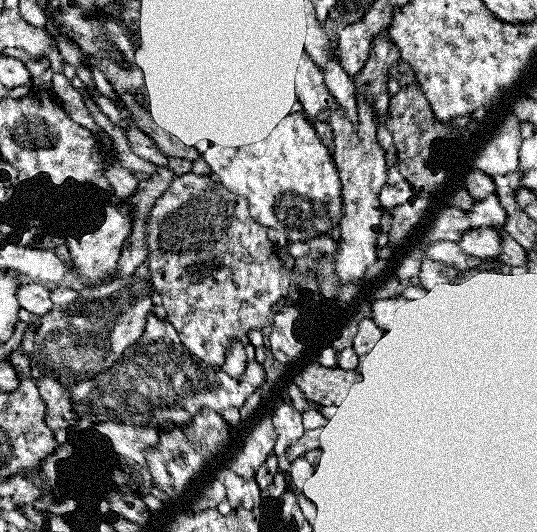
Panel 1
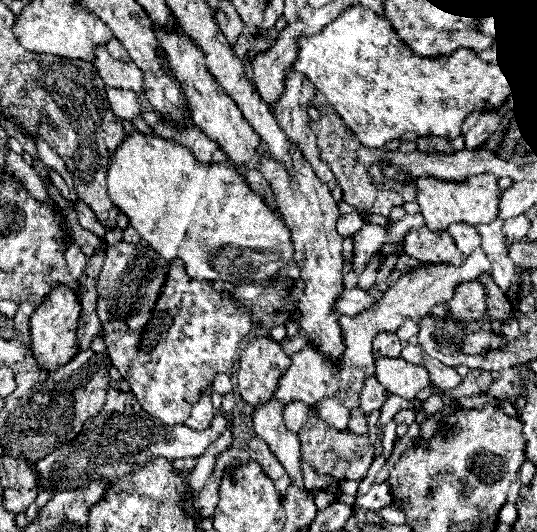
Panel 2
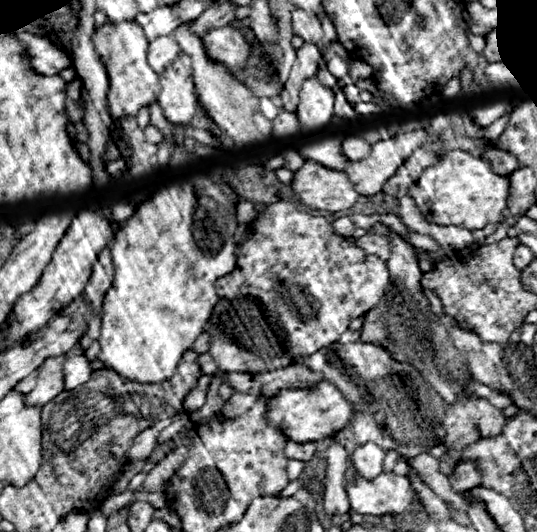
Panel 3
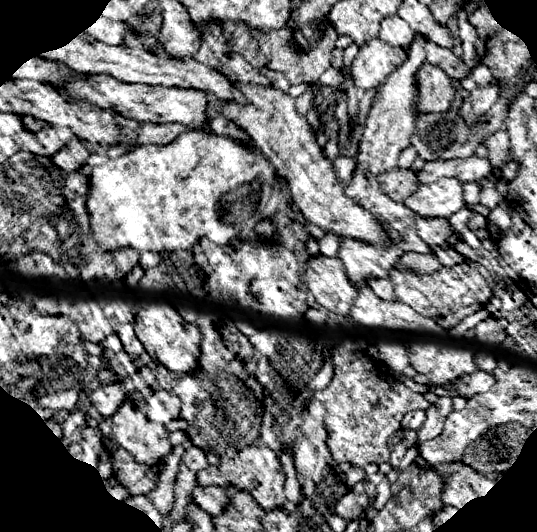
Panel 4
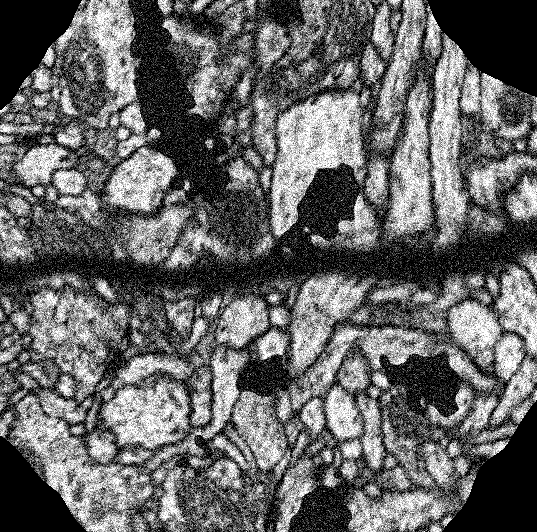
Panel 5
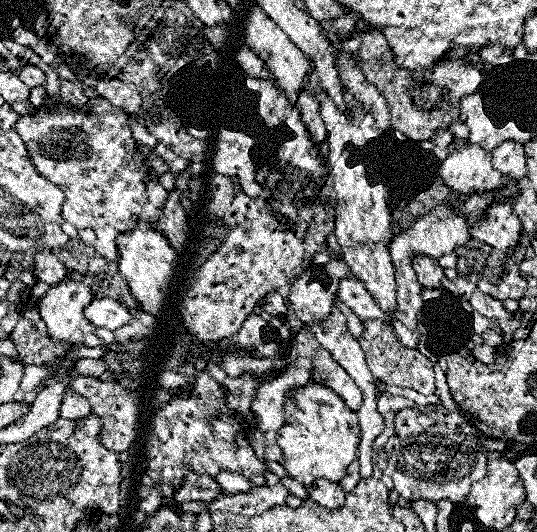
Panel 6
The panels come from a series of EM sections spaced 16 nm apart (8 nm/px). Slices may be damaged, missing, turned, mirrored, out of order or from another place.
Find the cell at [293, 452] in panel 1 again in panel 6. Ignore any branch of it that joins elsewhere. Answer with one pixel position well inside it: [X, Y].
[409, 423]

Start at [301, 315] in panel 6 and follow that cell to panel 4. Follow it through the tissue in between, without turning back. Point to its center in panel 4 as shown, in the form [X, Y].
[327, 281]

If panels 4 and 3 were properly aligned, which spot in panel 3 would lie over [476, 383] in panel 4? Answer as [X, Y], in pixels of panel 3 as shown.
[523, 186]

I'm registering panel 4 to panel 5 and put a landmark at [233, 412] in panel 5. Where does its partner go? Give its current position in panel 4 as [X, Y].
[424, 314]

